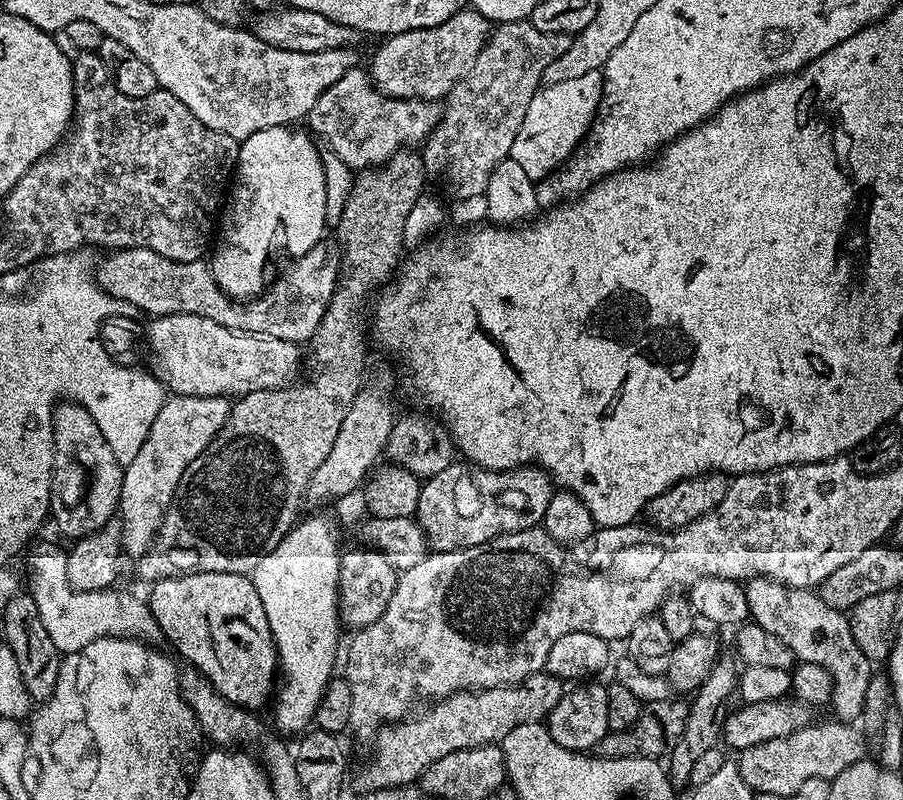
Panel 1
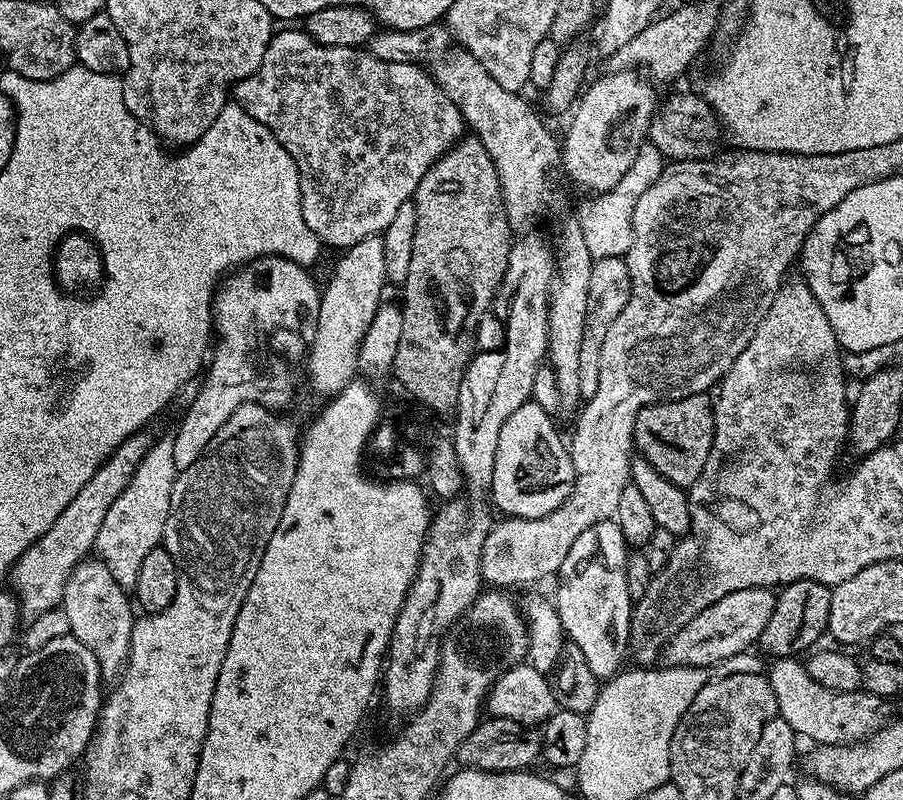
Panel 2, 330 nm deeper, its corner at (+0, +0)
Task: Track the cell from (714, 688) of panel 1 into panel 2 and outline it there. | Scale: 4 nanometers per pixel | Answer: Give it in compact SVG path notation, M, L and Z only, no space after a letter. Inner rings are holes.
M795 580L792 584L783 585L776 597L774 614L770 622L766 622L766 628L760 635L759 651L769 652L769 657L779 658L787 657L791 652L800 654L798 652L807 653L815 649L819 645L816 643L822 638L825 639L828 631L831 597L832 588L826 584L819 584L816 580Z

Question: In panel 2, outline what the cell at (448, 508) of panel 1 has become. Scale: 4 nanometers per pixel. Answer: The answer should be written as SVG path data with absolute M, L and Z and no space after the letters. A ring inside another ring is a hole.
M615 256L595 261L590 270L586 322L582 326L582 346L578 350L578 390L585 401L594 398L594 393L598 391L598 366L602 362L602 342L606 342L606 330L614 326L614 318L622 314L629 298L627 259Z

